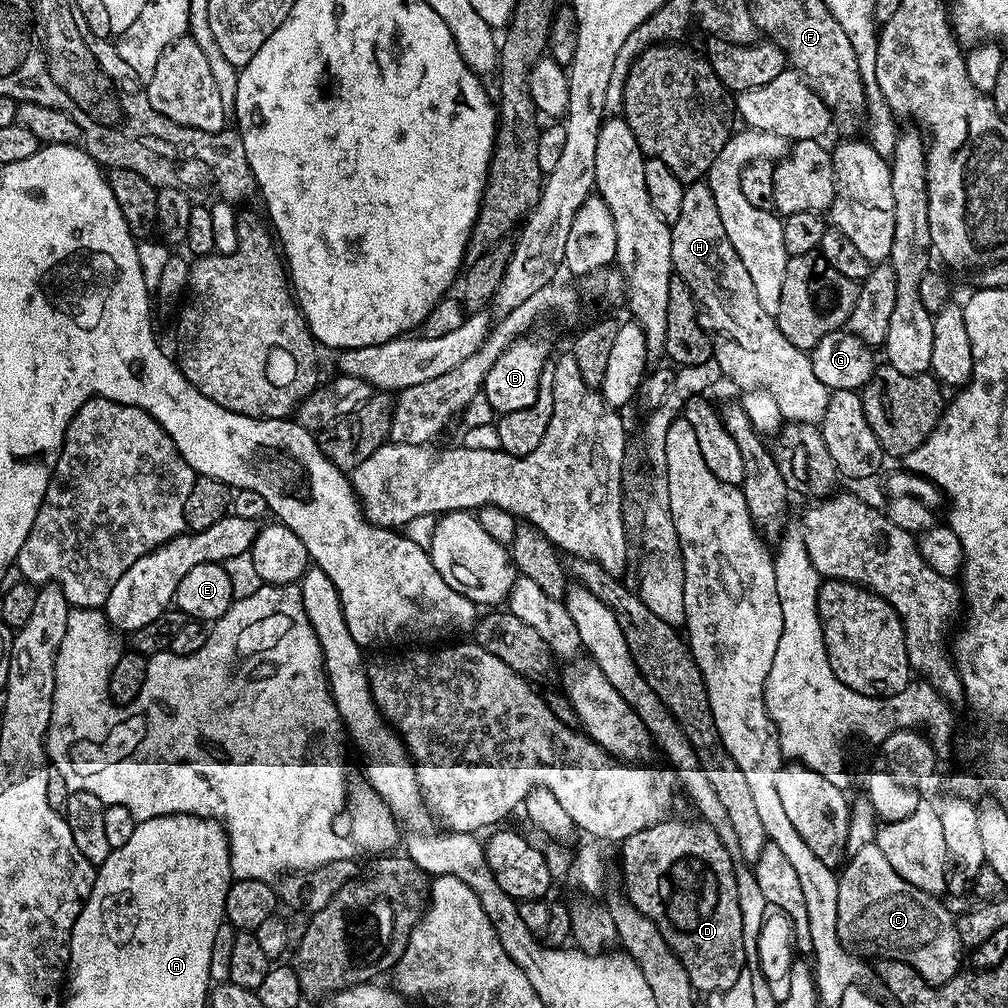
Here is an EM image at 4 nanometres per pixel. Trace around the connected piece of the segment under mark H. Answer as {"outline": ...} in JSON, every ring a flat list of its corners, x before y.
{"outline":[[697,182,685,187,682,198,682,210,678,214,676,223,671,225,672,230,672,267,675,275,690,286,696,296,696,303,702,309,703,319,713,333,721,332,729,336,742,351,733,358,732,364,736,369,732,376,744,384,757,384,765,388,772,395,776,408,788,422,798,424,819,425,826,414,830,390,818,382,814,374,811,355,805,349,795,348,788,339,778,330,775,319,758,302,758,294,754,294,754,282,750,282,750,274,746,274,746,266,742,266,742,258,730,246,730,238,726,238,726,226,722,226,722,218,718,214,718,206,714,202,714,191,707,183]]}

